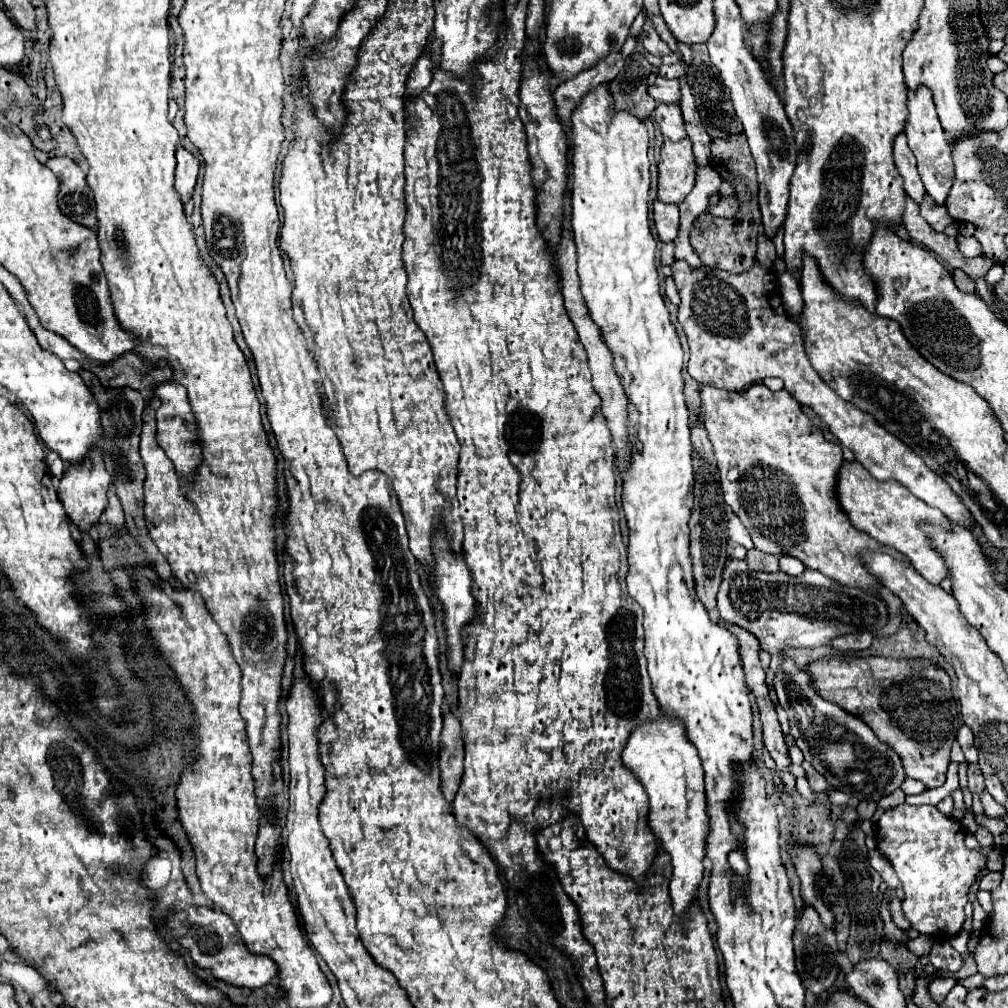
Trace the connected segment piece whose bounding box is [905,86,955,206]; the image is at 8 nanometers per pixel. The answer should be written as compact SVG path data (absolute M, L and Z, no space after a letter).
M919 88L919 92L911 92L909 90L909 120L905 126L905 136L909 140L909 148L913 150L915 158L917 158L917 168L921 174L921 180L927 188L927 194L935 200L935 204L945 206L945 200L949 196L955 172L953 172L953 158L951 158L951 146L945 138L945 132L939 124L937 112L935 112L935 104L931 100L931 92L929 88Z

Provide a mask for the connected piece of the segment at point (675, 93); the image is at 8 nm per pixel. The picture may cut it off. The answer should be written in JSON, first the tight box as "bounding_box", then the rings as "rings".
{"bounding_box":[647,76,681,102],"rings":[[[657,76],[655,84],[647,88],[649,96],[655,98],[657,102],[679,102],[681,100],[681,92],[679,92],[679,82],[677,80],[667,80],[667,78],[661,78]]]}

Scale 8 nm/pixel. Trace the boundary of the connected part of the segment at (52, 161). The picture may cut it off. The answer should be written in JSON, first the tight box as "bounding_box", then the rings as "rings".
{"bounding_box":[47,156,97,230],"rings":[[[55,156],[47,160],[47,166],[55,172],[61,180],[59,192],[59,208],[65,216],[73,218],[75,222],[97,230],[97,216],[95,216],[95,200],[91,196],[91,188],[87,188],[85,172],[75,160]]]}

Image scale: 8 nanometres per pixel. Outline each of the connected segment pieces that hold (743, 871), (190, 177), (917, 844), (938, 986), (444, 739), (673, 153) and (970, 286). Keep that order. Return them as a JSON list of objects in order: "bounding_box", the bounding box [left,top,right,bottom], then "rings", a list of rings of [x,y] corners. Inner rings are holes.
[{"bounding_box":[729,850,749,876],"rings":[[[733,850],[729,854],[729,864],[731,864],[731,870],[735,874],[739,874],[739,876],[747,876],[749,874],[747,872],[747,862],[745,862],[745,856],[743,856],[741,850]]]},{"bounding_box":[175,146,199,202],"rings":[[[183,146],[177,150],[177,170],[175,170],[175,190],[181,194],[181,200],[187,202],[193,196],[193,188],[199,176],[199,160],[185,150]]]},{"bounding_box":[877,804,987,938],"rings":[[[901,804],[897,808],[885,810],[883,816],[877,822],[877,850],[883,858],[889,860],[893,870],[897,872],[903,890],[907,894],[907,900],[903,904],[903,912],[911,926],[919,930],[925,936],[943,936],[953,938],[963,922],[965,922],[965,904],[967,904],[967,892],[977,882],[977,876],[981,870],[985,870],[987,856],[979,850],[969,850],[965,846],[965,828],[961,822],[957,822],[951,816],[941,814],[935,806],[911,806]]]},{"bounding_box":[928,978,956,1004],"rings":[[[935,978],[930,983],[928,990],[932,999],[941,1004],[956,983],[954,978]]]},{"bounding_box":[439,710,463,802],"rings":[[[449,710],[443,712],[439,766],[441,766],[443,794],[449,802],[453,802],[463,776],[463,738],[461,738],[461,724]]]},{"bounding_box":[659,140,695,204],"rings":[[[665,140],[659,158],[659,200],[681,204],[695,184],[695,170],[691,140]]]},{"bounding_box":[953,270,975,292],"rings":[[[953,270],[953,280],[963,292],[975,292],[975,282],[963,270]]]}]

